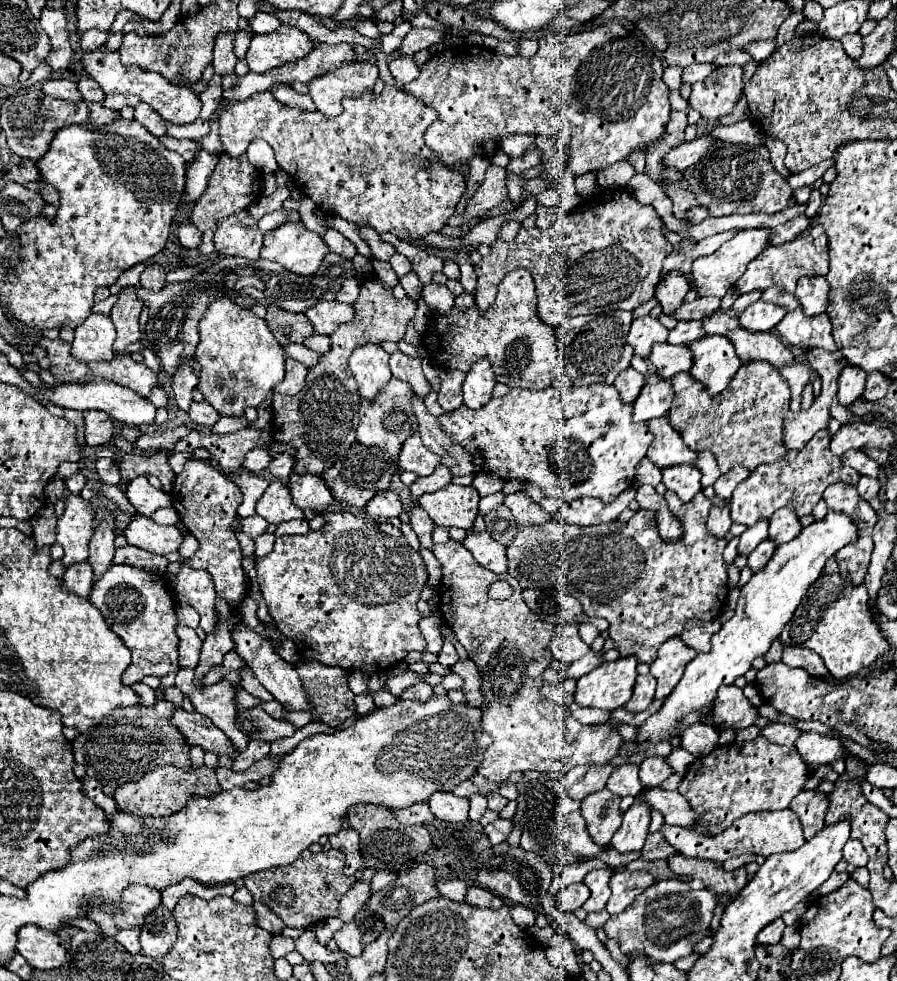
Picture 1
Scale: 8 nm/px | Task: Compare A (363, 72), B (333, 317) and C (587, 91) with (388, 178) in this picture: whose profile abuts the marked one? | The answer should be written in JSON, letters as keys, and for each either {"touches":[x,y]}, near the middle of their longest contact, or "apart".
{"A":{"touches":[342,104]},"B":"apart","C":{"touches":[428,127]}}

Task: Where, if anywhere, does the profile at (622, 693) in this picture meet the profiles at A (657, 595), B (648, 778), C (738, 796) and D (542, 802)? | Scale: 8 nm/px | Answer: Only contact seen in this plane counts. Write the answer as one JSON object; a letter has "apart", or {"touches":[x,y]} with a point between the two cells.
{"A":{"touches":[632,654]},"B":"apart","C":"apart","D":"apart"}

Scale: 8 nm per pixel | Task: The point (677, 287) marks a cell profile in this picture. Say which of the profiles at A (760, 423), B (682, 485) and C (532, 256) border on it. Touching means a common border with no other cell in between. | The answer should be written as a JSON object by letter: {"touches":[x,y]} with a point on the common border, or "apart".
{"A":"apart","B":"apart","C":{"touches":[655,287]}}

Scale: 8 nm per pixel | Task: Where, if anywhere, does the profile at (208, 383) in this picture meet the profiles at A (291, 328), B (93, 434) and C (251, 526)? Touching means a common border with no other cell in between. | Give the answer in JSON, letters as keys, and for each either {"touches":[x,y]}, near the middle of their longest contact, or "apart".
{"A":{"touches":[273,335]},"B":"apart","C":"apart"}

